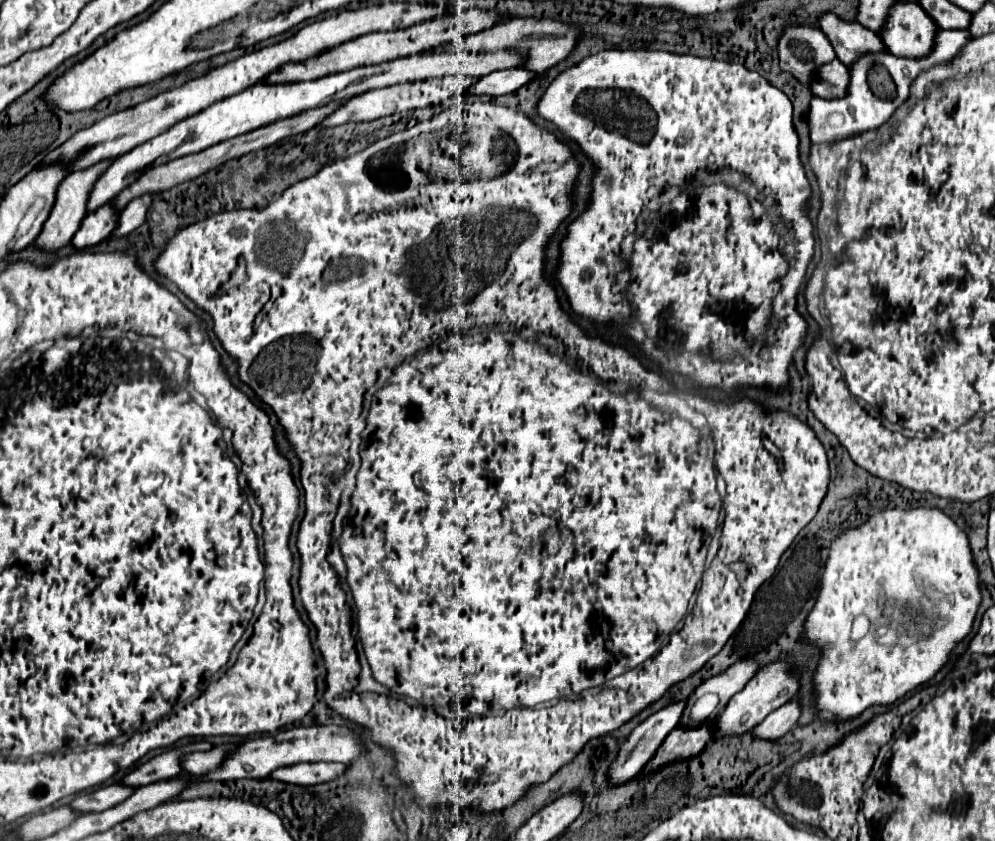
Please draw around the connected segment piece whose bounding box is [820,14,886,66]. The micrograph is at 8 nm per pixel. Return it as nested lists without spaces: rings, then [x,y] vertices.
[[[826,14],[820,18],[820,28],[830,38],[838,60],[846,66],[852,66],[852,60],[866,52],[886,52],[880,36],[858,22],[844,22],[834,14]]]

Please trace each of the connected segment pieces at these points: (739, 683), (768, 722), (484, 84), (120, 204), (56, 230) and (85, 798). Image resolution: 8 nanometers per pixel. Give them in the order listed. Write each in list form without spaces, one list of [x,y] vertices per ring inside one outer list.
[[[740,660],[736,664],[732,664],[728,670],[724,670],[722,674],[716,674],[708,680],[704,680],[696,690],[694,694],[690,696],[688,700],[688,706],[692,706],[700,696],[704,696],[706,692],[714,692],[720,696],[720,704],[718,704],[718,710],[722,712],[724,706],[728,704],[728,700],[740,692],[746,682],[750,680],[752,674],[756,674],[758,668],[756,668],[756,660]]]
[[[792,698],[792,700],[788,700],[782,708],[774,710],[768,718],[764,718],[764,720],[754,728],[754,734],[760,736],[760,738],[764,738],[764,740],[778,740],[778,738],[784,736],[792,726],[796,726],[800,714],[802,714],[800,698]]]
[[[510,68],[510,70],[496,70],[488,76],[482,76],[476,80],[476,84],[470,86],[470,94],[476,96],[502,96],[518,90],[526,82],[530,82],[536,74],[522,70],[522,68]]]
[[[332,102],[332,104],[328,104],[328,106],[302,112],[300,116],[292,116],[292,118],[284,118],[284,120],[278,120],[278,122],[274,122],[274,124],[268,124],[268,128],[264,126],[264,128],[258,128],[258,130],[248,132],[248,134],[244,134],[244,136],[236,136],[236,138],[232,138],[232,140],[224,140],[224,142],[214,144],[212,148],[206,148],[206,150],[202,150],[202,152],[196,152],[196,154],[190,154],[190,156],[182,156],[182,158],[178,158],[178,160],[170,160],[170,162],[164,164],[164,166],[150,168],[150,170],[144,172],[134,184],[130,184],[124,192],[120,192],[120,194],[112,200],[112,204],[114,204],[116,210],[124,210],[124,206],[126,206],[130,200],[134,200],[136,196],[142,196],[142,194],[146,194],[146,192],[156,194],[156,192],[170,190],[172,186],[176,186],[176,184],[180,184],[180,182],[194,180],[196,176],[200,176],[200,174],[204,174],[204,172],[208,172],[208,170],[212,170],[212,168],[218,168],[220,164],[228,162],[228,160],[240,158],[240,156],[244,156],[244,154],[248,154],[248,152],[256,152],[256,150],[260,150],[260,148],[268,148],[268,146],[272,146],[272,144],[276,144],[278,140],[284,140],[284,138],[288,138],[288,136],[302,134],[302,132],[310,130],[312,126],[316,126],[324,116],[328,116],[330,112],[334,112],[334,110],[336,110],[338,106],[342,106],[342,104],[344,104],[344,102]]]
[[[100,160],[100,164],[92,164],[92,168],[86,168],[86,170],[76,170],[72,174],[68,174],[58,192],[56,192],[56,202],[54,202],[54,208],[48,216],[48,220],[44,222],[44,228],[40,232],[40,236],[36,238],[36,244],[40,248],[46,248],[46,250],[58,250],[62,246],[66,246],[72,236],[78,232],[84,216],[86,216],[86,202],[88,202],[88,196],[90,196],[90,190],[92,190],[92,184],[96,184],[96,180],[100,178],[100,172],[104,172],[104,166],[112,164],[112,160]]]
[[[114,782],[110,786],[96,788],[96,790],[88,792],[88,794],[80,794],[74,802],[70,802],[70,806],[74,810],[82,810],[82,812],[102,812],[102,810],[108,810],[108,808],[120,804],[128,796],[132,796],[134,790],[136,790],[134,786]]]

